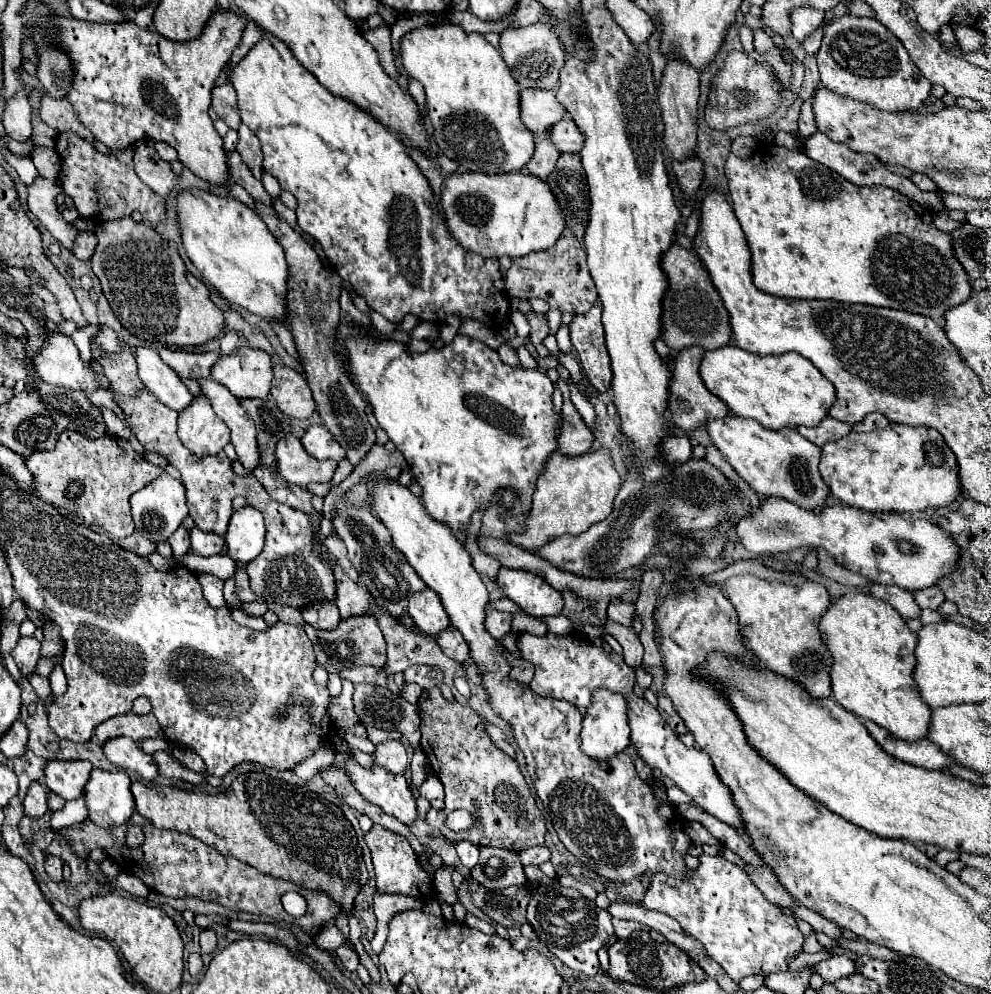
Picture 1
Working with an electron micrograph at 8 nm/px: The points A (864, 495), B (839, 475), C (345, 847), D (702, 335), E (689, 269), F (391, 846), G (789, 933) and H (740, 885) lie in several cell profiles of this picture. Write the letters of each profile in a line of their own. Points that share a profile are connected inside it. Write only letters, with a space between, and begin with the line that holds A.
A B
C
D E
F
G H

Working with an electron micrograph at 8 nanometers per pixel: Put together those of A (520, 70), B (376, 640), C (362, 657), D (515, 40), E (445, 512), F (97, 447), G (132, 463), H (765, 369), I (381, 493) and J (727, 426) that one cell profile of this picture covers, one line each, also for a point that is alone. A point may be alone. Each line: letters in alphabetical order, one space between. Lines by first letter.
A D
B C
E
F G
H
I
J

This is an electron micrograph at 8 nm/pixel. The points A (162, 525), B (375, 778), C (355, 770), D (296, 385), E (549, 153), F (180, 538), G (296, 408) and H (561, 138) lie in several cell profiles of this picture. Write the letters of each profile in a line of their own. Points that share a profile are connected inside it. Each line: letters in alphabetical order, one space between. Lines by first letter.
A
B C
D G
E
F
H

